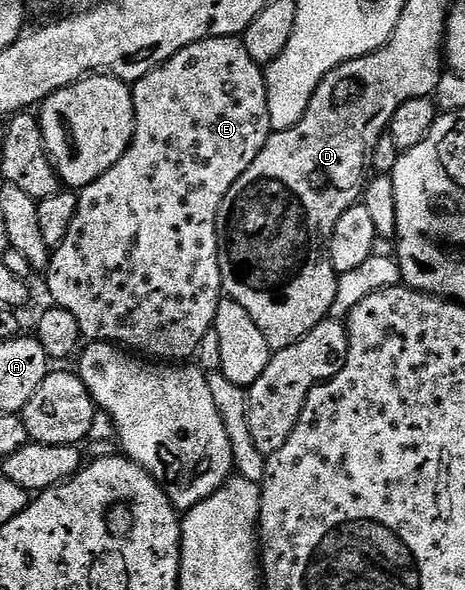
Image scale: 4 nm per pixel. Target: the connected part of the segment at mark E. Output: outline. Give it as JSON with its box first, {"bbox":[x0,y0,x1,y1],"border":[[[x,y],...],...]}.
{"bbox":[45,36,271,362],"border":[[[218,36],[212,40],[202,40],[190,44],[173,58],[169,58],[159,68],[154,68],[145,78],[134,81],[131,97],[135,107],[135,133],[125,154],[101,178],[97,178],[79,193],[77,214],[65,242],[51,253],[51,263],[45,269],[47,292],[52,296],[54,307],[69,310],[77,318],[80,337],[87,342],[106,342],[118,344],[135,354],[154,358],[159,362],[187,362],[198,353],[202,339],[215,326],[215,315],[221,297],[224,295],[221,266],[219,265],[219,231],[217,214],[225,194],[233,190],[233,182],[253,166],[257,154],[271,137],[271,119],[269,118],[269,98],[267,97],[267,78],[264,69],[245,50],[242,39],[233,36]]]}

